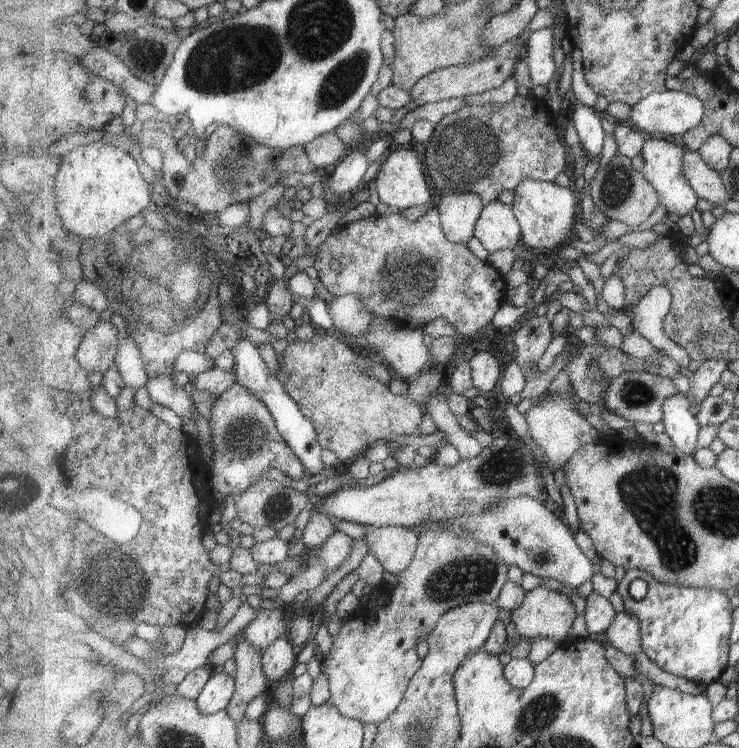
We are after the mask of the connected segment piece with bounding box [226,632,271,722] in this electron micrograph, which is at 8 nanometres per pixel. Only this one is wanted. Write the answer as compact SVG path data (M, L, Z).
M243 632L235 636L234 660L236 661L236 691L226 710L232 716L233 720L241 722L241 720L245 720L245 714L247 714L249 704L251 704L257 696L263 697L265 691L269 690L271 682L265 674L263 650L251 644L251 642L247 642L247 640L243 638Z

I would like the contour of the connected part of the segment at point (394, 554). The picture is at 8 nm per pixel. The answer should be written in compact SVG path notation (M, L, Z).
M385 526L369 529L366 542L387 572L398 575L413 562L419 535L413 528Z

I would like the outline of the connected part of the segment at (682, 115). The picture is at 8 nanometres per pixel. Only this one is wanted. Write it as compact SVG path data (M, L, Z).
M685 91L654 92L632 108L630 124L651 136L663 134L663 136L683 137L686 132L701 124L705 116L704 101Z

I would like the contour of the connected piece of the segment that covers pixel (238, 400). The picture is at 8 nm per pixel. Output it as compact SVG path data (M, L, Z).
M235 383L227 392L216 398L212 406L209 426L213 430L214 462L211 467L211 493L219 503L236 499L251 488L254 481L269 468L281 470L293 481L307 479L304 462L277 428L276 419L268 405L249 388Z

